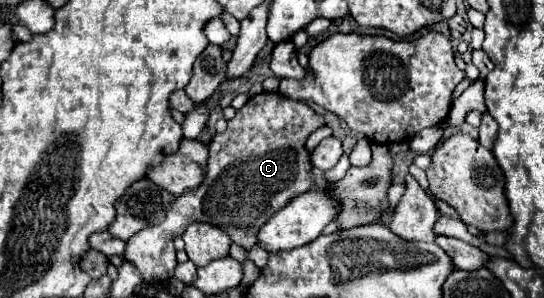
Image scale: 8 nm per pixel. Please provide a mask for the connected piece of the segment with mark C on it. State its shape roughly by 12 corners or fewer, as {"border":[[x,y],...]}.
{"border":[[269,92],[209,144],[201,186],[123,252],[171,278],[193,222],[245,250],[315,188],[309,134],[323,116]]}

